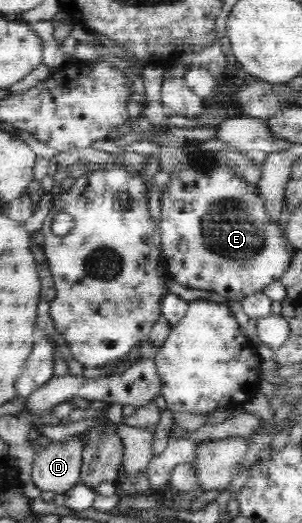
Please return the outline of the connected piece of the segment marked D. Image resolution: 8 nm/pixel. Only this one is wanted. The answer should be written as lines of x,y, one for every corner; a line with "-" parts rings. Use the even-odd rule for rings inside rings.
75,435
65,442
51,442
49,447
36,453
31,480
43,490
64,494
79,483
82,473
82,452
86,440

